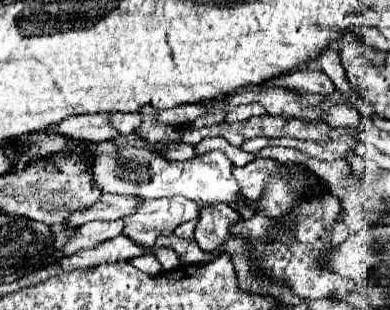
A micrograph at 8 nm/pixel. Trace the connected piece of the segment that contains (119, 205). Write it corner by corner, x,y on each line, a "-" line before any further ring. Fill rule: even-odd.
106,194
102,200
86,208
86,212
78,212
78,216
72,216
68,224
82,224
90,220
116,220
122,216
130,216
140,208
142,198
136,196
116,196
116,194

